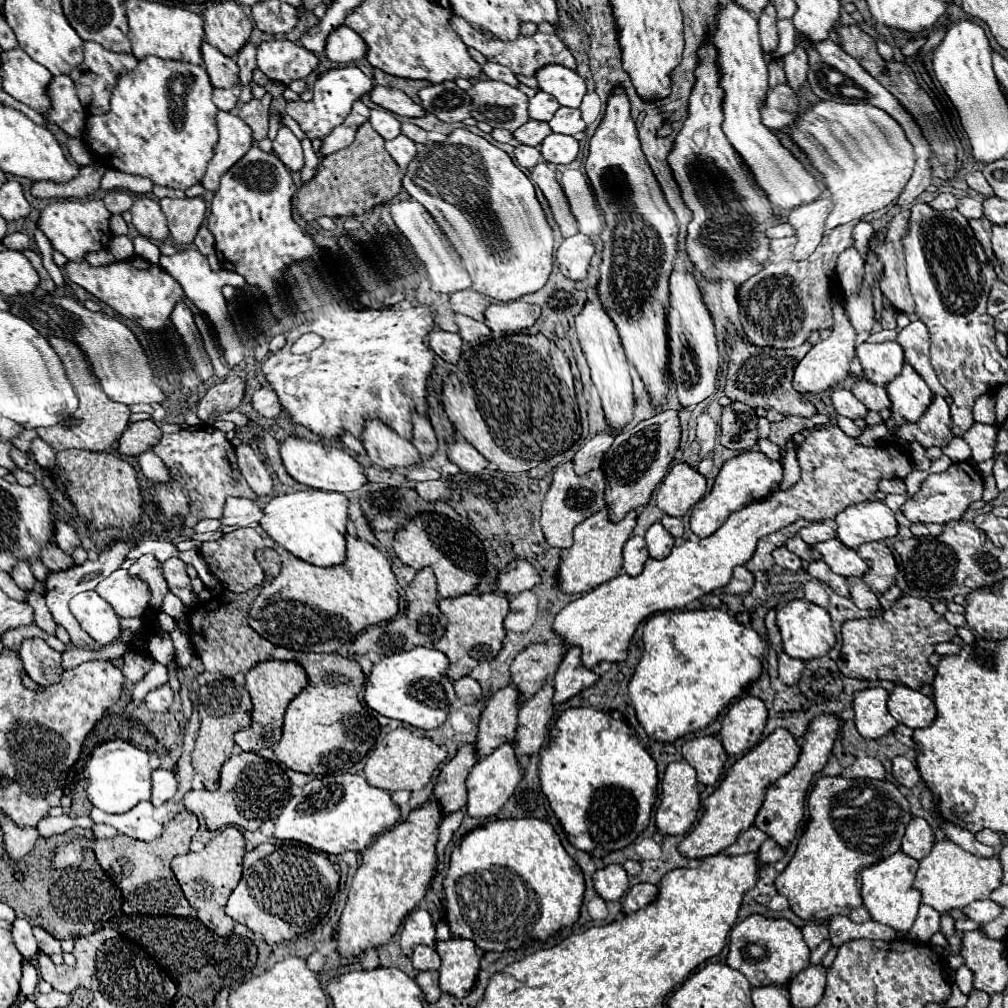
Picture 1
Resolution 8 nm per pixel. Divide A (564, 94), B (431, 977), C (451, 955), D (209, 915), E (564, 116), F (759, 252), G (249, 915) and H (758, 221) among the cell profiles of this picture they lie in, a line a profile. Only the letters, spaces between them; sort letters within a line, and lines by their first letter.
A
B
C
D
E
F H
G

